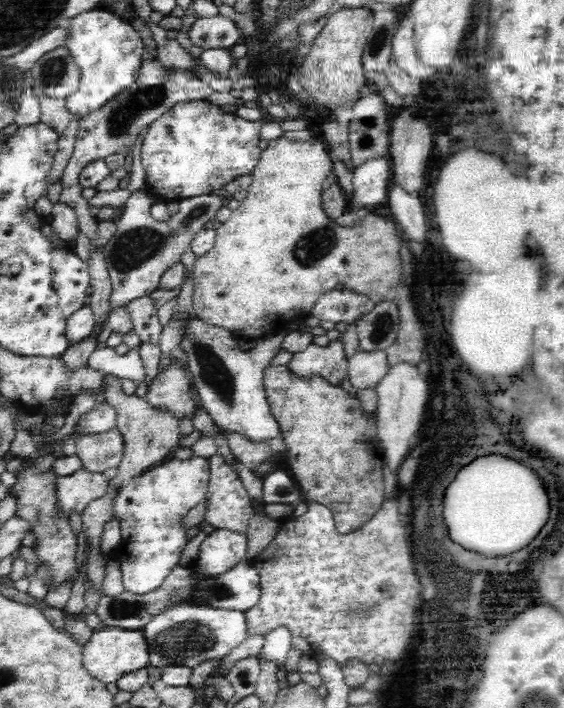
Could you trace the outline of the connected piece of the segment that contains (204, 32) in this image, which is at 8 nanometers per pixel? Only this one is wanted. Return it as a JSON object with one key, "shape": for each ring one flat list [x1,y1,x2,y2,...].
{"shape":[[224,16,197,18,189,28,192,45,200,49,228,49,242,41,242,34,237,24]]}

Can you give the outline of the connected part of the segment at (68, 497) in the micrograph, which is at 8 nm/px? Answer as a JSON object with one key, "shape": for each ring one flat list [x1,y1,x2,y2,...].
{"shape":[[83,467,72,476,58,477,55,484,58,507,69,516,70,510,82,513,85,506,105,496,109,490,109,479,102,473,85,470]]}

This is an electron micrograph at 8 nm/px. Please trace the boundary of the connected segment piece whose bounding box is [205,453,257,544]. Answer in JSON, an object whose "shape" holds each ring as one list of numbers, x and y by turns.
{"shape":[[216,453,215,456,212,456,210,459,210,486,208,486,208,494,206,496,206,499,210,501,210,505,208,505,208,512,206,512,206,518,205,521,208,523,208,525,214,526,214,529,222,529,222,530,230,530,231,532,236,532,237,534,242,534,246,538,246,544,247,544,247,538,248,538,248,526,250,526,250,520,252,520,252,516,254,516,254,513,257,511,253,507,252,498,248,495,247,491,245,490,245,487,243,486,242,482,240,481,239,477,237,476,237,472,235,469,232,469,228,463,226,463,226,459,224,459,220,454]]}

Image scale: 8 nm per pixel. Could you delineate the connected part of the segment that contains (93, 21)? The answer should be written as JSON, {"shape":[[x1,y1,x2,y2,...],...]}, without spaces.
{"shape":[[90,10,78,14,70,21,70,38,66,49,81,70,80,88,67,96,66,108,74,116,90,115,114,99,118,92,130,87,136,80,142,57,142,40,134,28,107,10]]}

